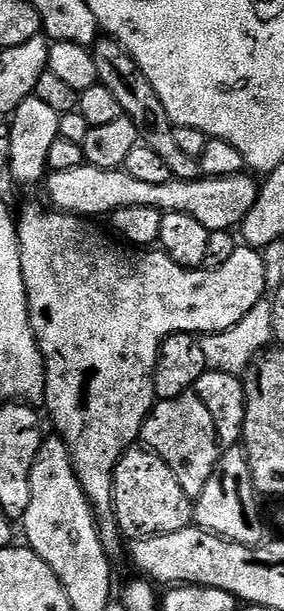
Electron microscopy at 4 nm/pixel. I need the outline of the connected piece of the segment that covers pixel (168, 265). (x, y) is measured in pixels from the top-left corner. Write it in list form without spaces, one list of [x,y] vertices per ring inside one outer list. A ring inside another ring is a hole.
[[[30,204],[16,220],[30,325],[46,364],[44,405],[54,419],[55,433],[68,446],[80,486],[94,505],[102,544],[107,553],[114,554],[120,541],[112,498],[114,471],[123,454],[135,447],[146,416],[156,403],[154,371],[162,341],[177,332],[209,334],[236,326],[267,295],[266,260],[259,249],[245,246],[239,246],[219,268],[185,268],[161,250],[94,252],[98,232],[90,225],[93,223],[80,216],[49,211]]]

